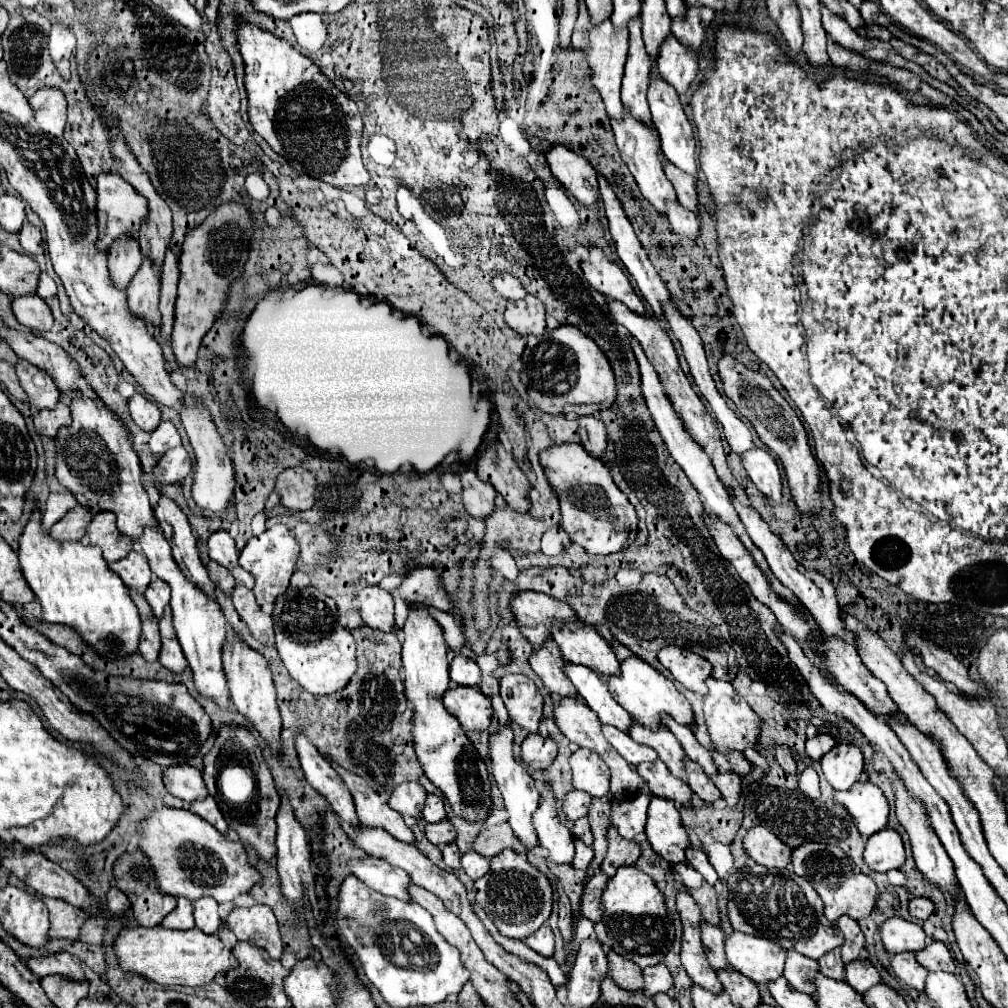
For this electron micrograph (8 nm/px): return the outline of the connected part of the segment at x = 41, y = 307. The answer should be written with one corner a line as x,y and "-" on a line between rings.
27,295
13,301
13,313
17,321
27,329
43,333
53,327
51,309
39,295

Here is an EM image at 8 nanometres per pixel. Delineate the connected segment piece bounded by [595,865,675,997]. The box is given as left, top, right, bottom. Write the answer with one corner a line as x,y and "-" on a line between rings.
633,865
619,867
615,877
611,877
607,883
607,889
603,893
603,905
605,905
605,915
595,925
597,939
603,945
611,947
617,955
623,955
625,959
639,963
645,977
645,995
651,997
657,993
667,993
669,987
673,985
673,979
669,969
663,967
663,963
659,961
663,961
669,947
673,945
675,927
665,907
665,897
655,887
653,879

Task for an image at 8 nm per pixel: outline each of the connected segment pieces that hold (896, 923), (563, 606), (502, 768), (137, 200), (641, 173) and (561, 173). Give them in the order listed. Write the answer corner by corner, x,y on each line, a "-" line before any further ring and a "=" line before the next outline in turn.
891,917
887,919
881,927
881,939
885,943
885,949
889,955
903,953
903,951
923,951
927,947
927,935
921,929
921,925
905,921
901,917
=
523,591
513,597
511,605
519,629
535,647
541,647
551,637
551,621
573,621
575,625
581,623
579,615
567,603
551,595
=
503,725
491,733
491,737
489,737
489,759
493,763
493,777
497,781
497,787
503,795
503,801
505,801
505,809
509,813
509,823
511,823
515,835
531,851
537,847
537,835
535,835
535,829
531,823
531,815
539,805
539,791
537,791
535,781
529,775
527,767
517,763
517,759
513,757
513,729
509,725
=
101,173
97,177
97,219
99,219
99,239
97,247
99,249
109,249
119,235
137,235
141,227
141,219
147,215
147,199
139,195
131,183
121,179
117,173
=
623,107
623,115
621,119
611,119
611,127
617,139
617,147
621,153
621,159
627,163
631,175
635,177
643,197
661,213
665,213
665,203
667,201
675,201
675,191
671,187
671,181
665,177
663,173
663,163
659,161
659,151
661,151
661,141
659,141
659,133
655,127
649,127
647,123
637,121
627,107
=
551,145
545,153
551,173
561,181
561,185
573,193
583,205
595,205
599,199
597,171
591,163
567,149
565,145

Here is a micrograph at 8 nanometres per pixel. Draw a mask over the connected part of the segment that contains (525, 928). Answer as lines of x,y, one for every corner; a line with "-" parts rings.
505,849
495,855
491,859
491,871
483,875
483,879
475,881
473,895
475,905
487,913
503,937
525,941
533,933
527,939
527,945
543,957
553,957
553,931
549,925
543,925
553,909
553,889
547,875
543,875
523,855
513,849

